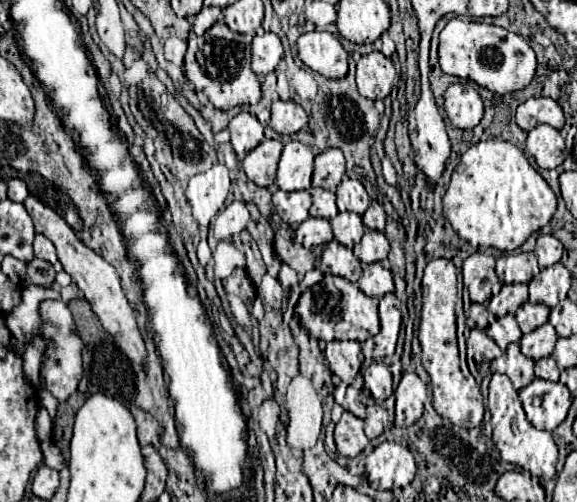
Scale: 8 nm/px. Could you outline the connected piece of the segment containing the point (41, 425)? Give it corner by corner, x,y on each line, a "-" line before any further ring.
39,407
39,413
35,417
35,429
37,429
39,441
49,439
49,435
51,435
51,417
49,417
45,407

